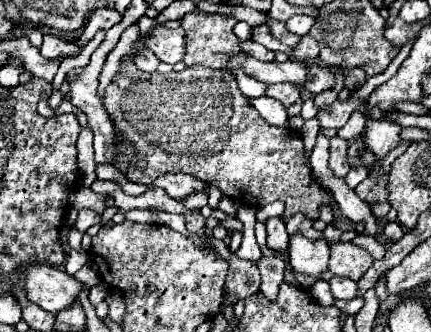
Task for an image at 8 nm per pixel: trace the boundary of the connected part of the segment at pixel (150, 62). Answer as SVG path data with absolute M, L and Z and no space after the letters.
M141 48L139 54L135 56L135 66L139 70L143 70L143 72L155 72L157 66L159 66L159 62L161 60L151 50L147 50L147 48Z

